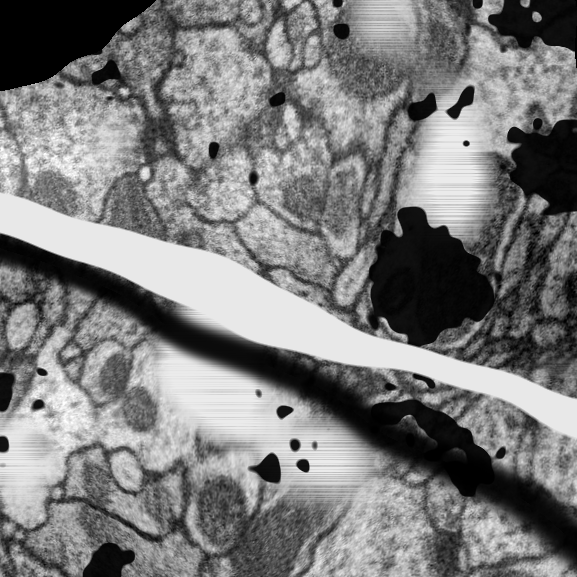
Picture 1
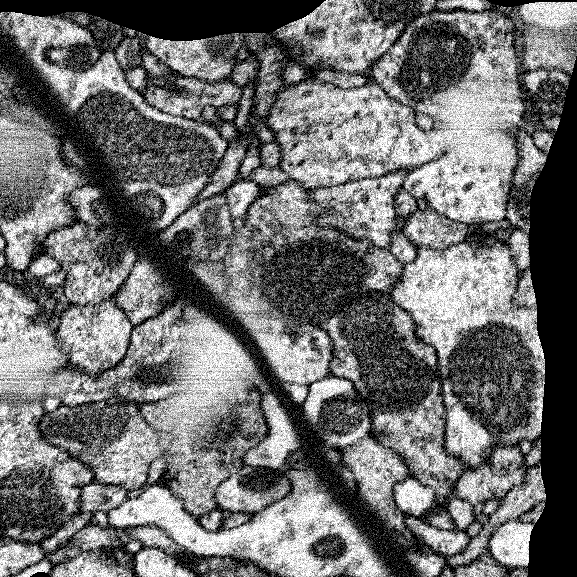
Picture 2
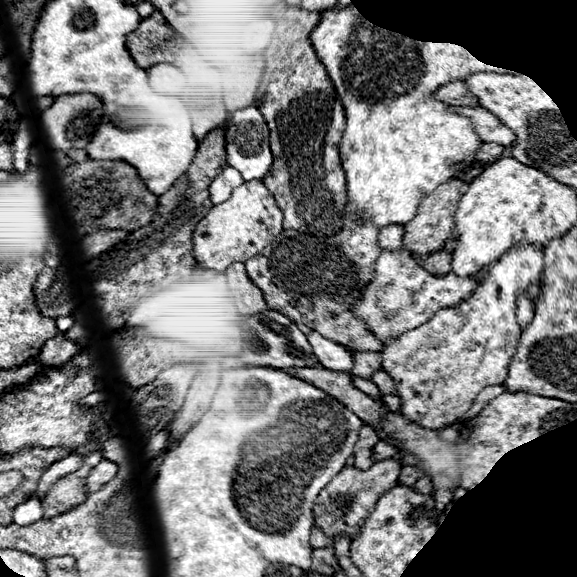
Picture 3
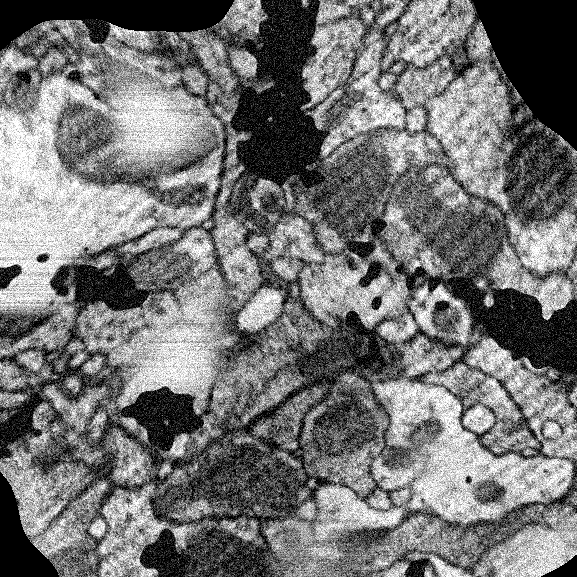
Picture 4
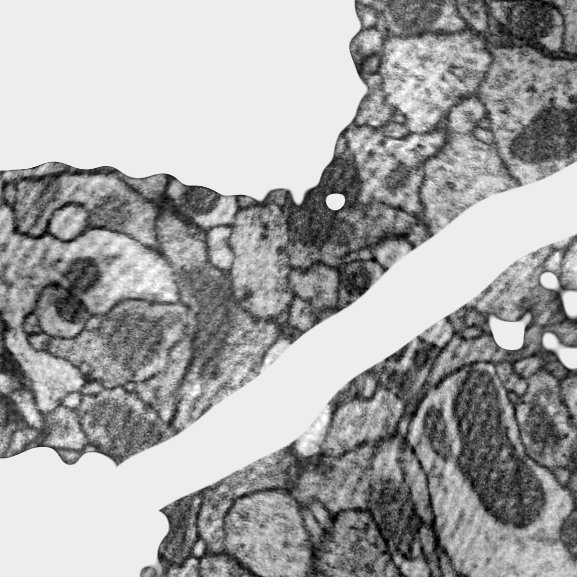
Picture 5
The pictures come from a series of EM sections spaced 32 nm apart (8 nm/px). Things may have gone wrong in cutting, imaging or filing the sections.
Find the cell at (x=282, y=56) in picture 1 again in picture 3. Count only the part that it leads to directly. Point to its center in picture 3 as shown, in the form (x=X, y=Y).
(x=69, y=464)

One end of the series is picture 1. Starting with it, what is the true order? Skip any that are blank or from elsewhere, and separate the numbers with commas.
1, 2, 3, 5, 4

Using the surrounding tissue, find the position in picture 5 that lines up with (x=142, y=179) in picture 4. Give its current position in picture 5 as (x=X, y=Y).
(x=470, y=464)

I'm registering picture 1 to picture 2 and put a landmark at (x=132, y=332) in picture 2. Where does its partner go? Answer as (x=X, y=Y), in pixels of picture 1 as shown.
(x=229, y=223)

